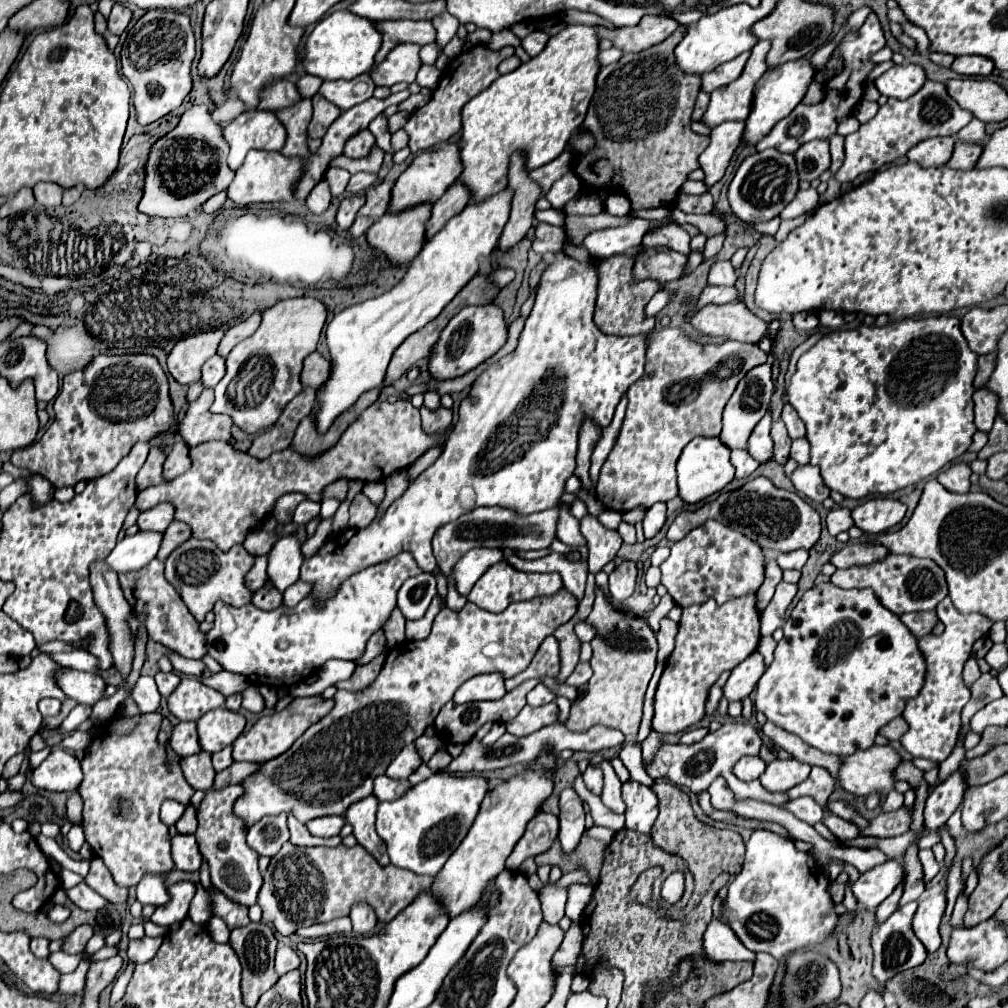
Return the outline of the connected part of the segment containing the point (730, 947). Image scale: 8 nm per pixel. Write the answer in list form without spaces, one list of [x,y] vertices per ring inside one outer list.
[[[716,896],[713,906],[712,922],[708,925],[703,936],[703,954],[707,960],[711,962],[753,962],[755,960],[755,952],[743,948],[743,944],[739,944],[739,940],[735,940],[735,934],[731,932],[731,928],[727,928],[727,924],[719,922],[721,914],[723,914],[723,903],[719,896]]]

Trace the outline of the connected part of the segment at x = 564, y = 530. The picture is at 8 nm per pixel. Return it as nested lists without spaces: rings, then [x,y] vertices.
[[[567,504],[559,506],[559,510],[561,510],[561,516],[559,516],[559,532],[557,532],[557,538],[571,547],[585,546],[587,543],[585,538],[581,536],[579,520],[569,514]]]

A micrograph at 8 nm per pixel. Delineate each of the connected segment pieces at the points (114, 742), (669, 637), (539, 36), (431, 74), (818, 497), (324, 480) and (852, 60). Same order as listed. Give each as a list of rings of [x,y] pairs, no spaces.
[[[141,714],[137,726],[123,736],[111,732],[115,720],[117,716],[97,726],[91,744],[85,748],[85,758],[81,760],[83,782],[77,792],[83,798],[81,826],[87,844],[103,860],[115,884],[131,888],[143,872],[173,870],[171,838],[167,826],[159,820],[159,808],[163,800],[187,804],[195,790],[183,780],[179,764],[169,764],[165,744],[157,742],[161,714]]]
[[[663,618],[661,620],[661,628],[659,634],[657,634],[657,644],[659,644],[659,654],[657,654],[657,660],[659,664],[665,664],[665,660],[669,658],[673,646],[675,646],[675,636],[677,636],[677,624],[671,622],[669,618]]]
[[[535,30],[535,32],[531,32],[525,40],[521,40],[521,46],[523,46],[523,50],[525,50],[529,56],[537,56],[537,54],[545,48],[547,40],[549,40],[549,36],[547,36],[545,32]]]
[[[421,66],[419,74],[417,74],[417,84],[421,88],[435,90],[437,84],[439,84],[439,76],[441,76],[441,72],[435,66]]]
[[[811,464],[799,466],[791,474],[791,480],[793,480],[795,490],[801,492],[801,494],[805,494],[813,502],[823,502],[831,494],[831,490],[823,484],[823,478],[819,476],[819,468],[815,468]]]
[[[377,400],[375,404],[371,404],[369,408],[365,408],[359,414],[359,418],[341,434],[341,438],[337,440],[337,444],[333,448],[329,448],[327,452],[323,452],[319,456],[313,456],[313,458],[301,456],[293,448],[287,448],[287,450],[271,454],[265,460],[255,460],[249,454],[233,450],[229,442],[199,444],[199,446],[189,450],[191,468],[185,474],[181,474],[179,478],[175,478],[171,484],[151,486],[151,488],[139,492],[137,494],[137,506],[139,506],[139,510],[147,510],[147,508],[153,508],[159,502],[171,502],[173,508],[175,508],[175,520],[185,522],[191,528],[193,538],[211,540],[211,542],[217,544],[219,550],[227,552],[231,546],[243,544],[245,536],[249,532],[253,532],[257,526],[261,526],[267,516],[271,516],[277,498],[281,498],[283,494],[301,492],[301,494],[305,494],[307,500],[321,502],[325,486],[329,486],[331,482],[341,480],[341,478],[343,480],[361,480],[365,484],[367,482],[383,482],[393,472],[409,468],[431,446],[443,444],[445,436],[447,434],[443,434],[441,438],[427,436],[421,430],[419,410],[413,408],[413,404],[409,400],[397,400],[397,402]]]
[[[869,14],[865,24],[861,26],[861,30],[857,34],[849,34],[845,38],[845,42],[841,44],[841,58],[843,58],[843,64],[845,64],[845,70],[831,78],[827,84],[825,84],[825,100],[819,102],[819,104],[813,104],[813,106],[805,106],[805,104],[799,104],[787,118],[783,118],[781,122],[777,122],[773,126],[773,130],[757,142],[757,150],[765,150],[765,148],[775,148],[779,152],[797,152],[797,148],[809,140],[827,140],[829,136],[835,134],[837,130],[837,124],[841,118],[849,116],[855,106],[859,104],[861,96],[863,96],[863,82],[869,74],[869,70],[873,68],[873,64],[869,64],[869,58],[881,50],[885,46],[885,36],[883,36],[883,30],[881,30],[881,24],[877,20],[875,14]]]

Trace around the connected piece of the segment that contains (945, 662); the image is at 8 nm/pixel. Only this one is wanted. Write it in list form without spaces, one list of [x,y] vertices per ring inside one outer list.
[[[945,598],[937,608],[937,618],[945,624],[943,634],[925,634],[919,638],[919,650],[925,654],[925,664],[927,664],[927,676],[921,692],[907,700],[907,706],[903,710],[903,718],[909,724],[909,730],[899,738],[901,746],[911,754],[911,756],[921,756],[929,758],[933,762],[943,762],[945,756],[951,754],[951,746],[955,746],[959,730],[961,730],[961,708],[969,702],[969,688],[963,682],[963,666],[971,658],[971,648],[975,640],[985,638],[991,620],[983,614],[963,614],[959,612],[951,598]]]

